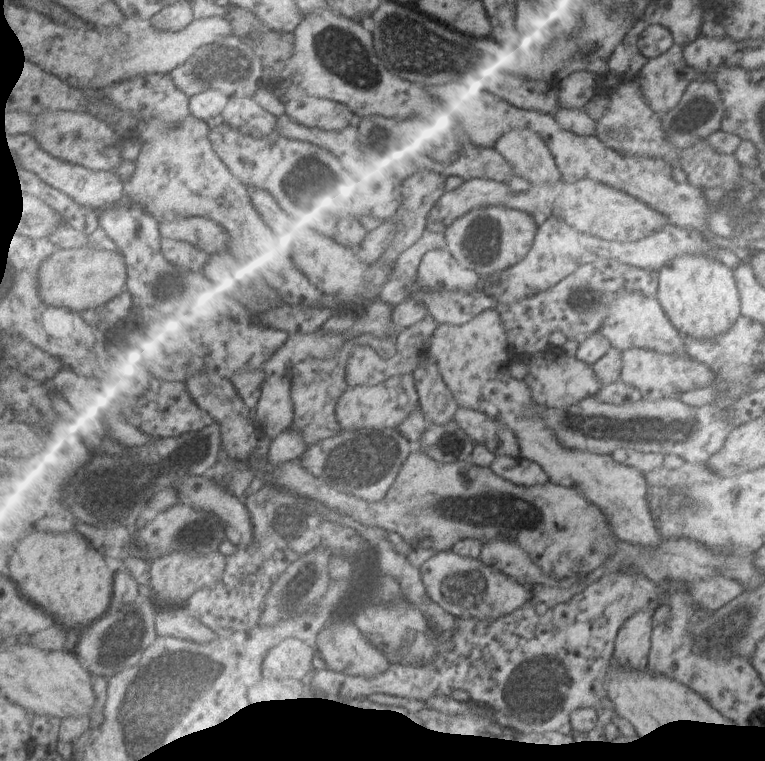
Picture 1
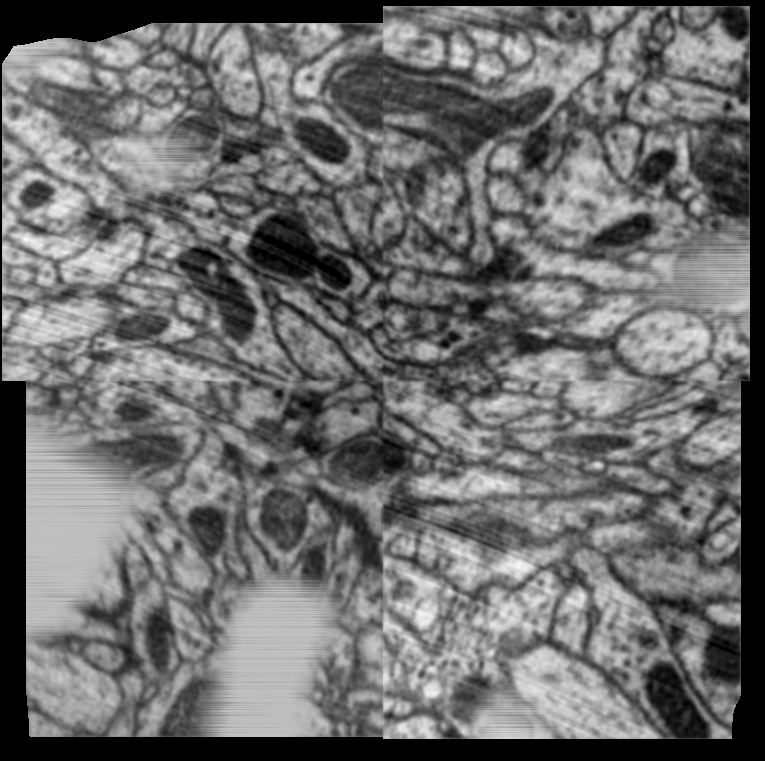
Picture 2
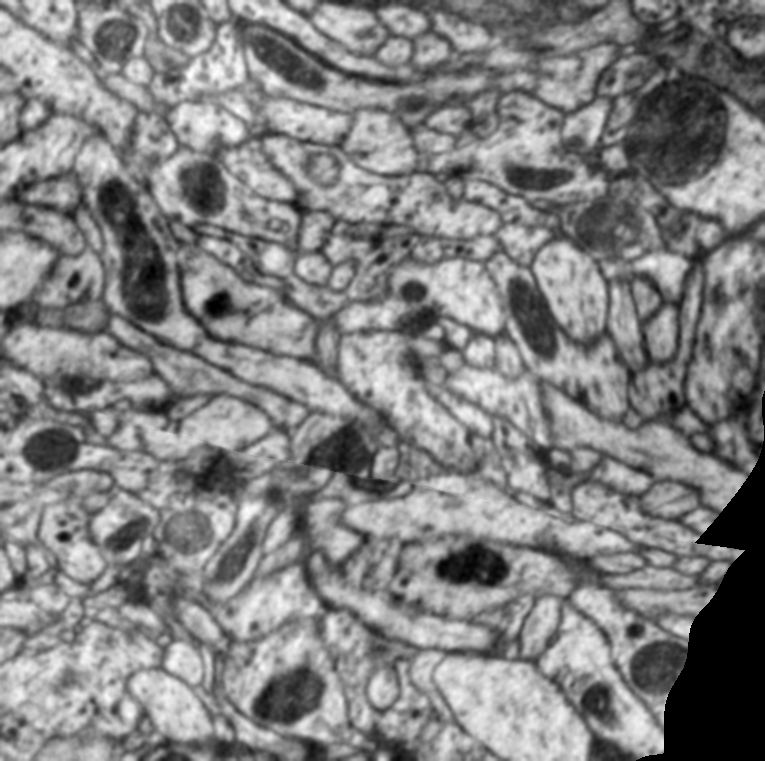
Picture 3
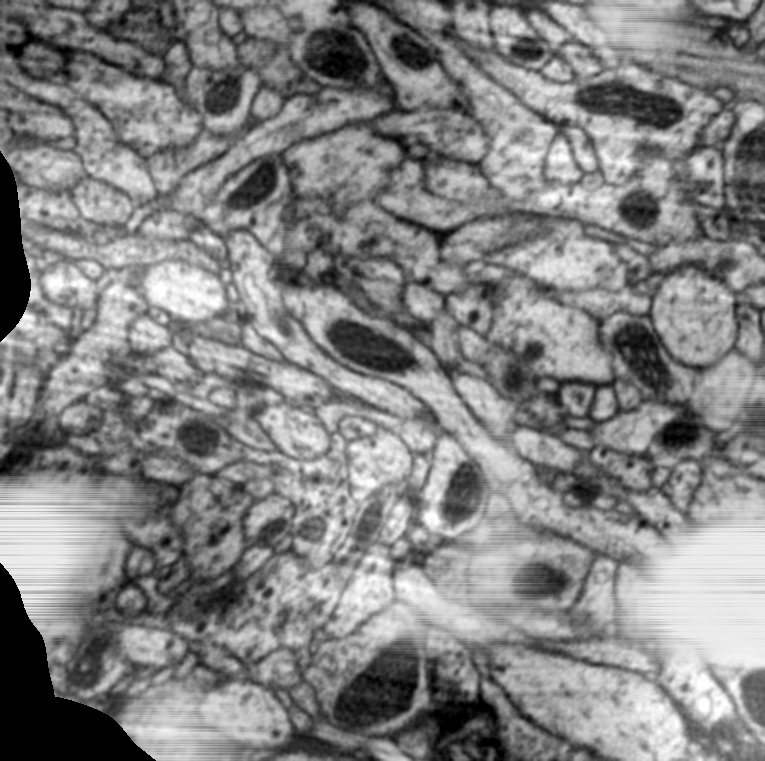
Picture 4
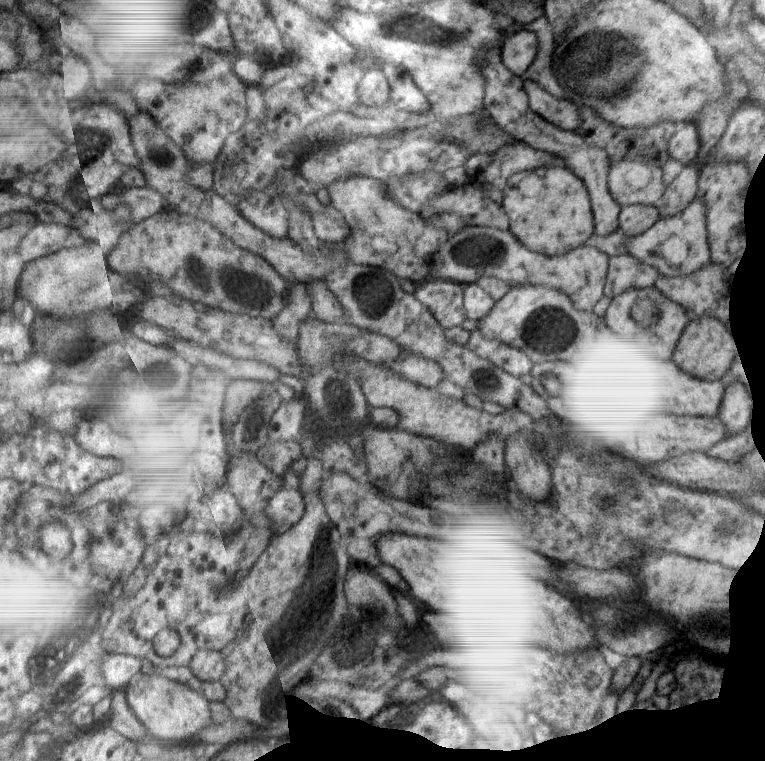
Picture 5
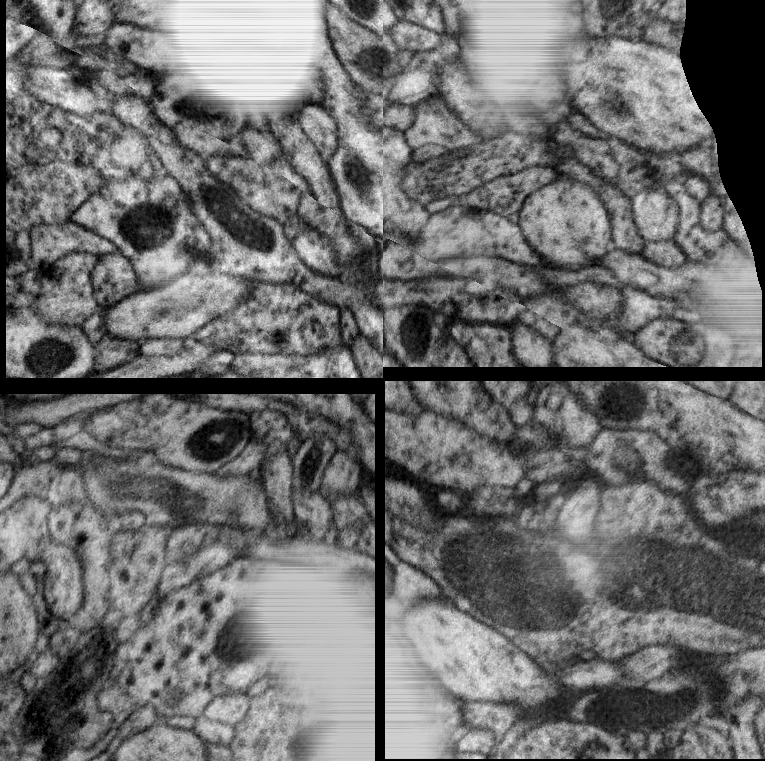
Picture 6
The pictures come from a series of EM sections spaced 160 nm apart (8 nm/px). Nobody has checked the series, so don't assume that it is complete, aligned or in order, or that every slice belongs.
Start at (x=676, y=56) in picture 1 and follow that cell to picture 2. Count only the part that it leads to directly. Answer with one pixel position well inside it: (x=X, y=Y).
(x=624, y=144)

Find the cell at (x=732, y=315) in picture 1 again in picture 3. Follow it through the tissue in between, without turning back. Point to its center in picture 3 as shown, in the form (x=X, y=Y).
(x=576, y=293)

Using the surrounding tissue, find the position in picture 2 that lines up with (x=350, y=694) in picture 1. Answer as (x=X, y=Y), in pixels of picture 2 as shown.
(x=349, y=715)

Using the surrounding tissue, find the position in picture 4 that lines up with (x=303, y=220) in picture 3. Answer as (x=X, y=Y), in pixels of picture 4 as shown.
(x=432, y=250)

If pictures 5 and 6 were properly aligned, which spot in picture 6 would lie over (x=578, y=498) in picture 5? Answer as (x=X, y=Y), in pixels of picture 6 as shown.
(x=618, y=578)

